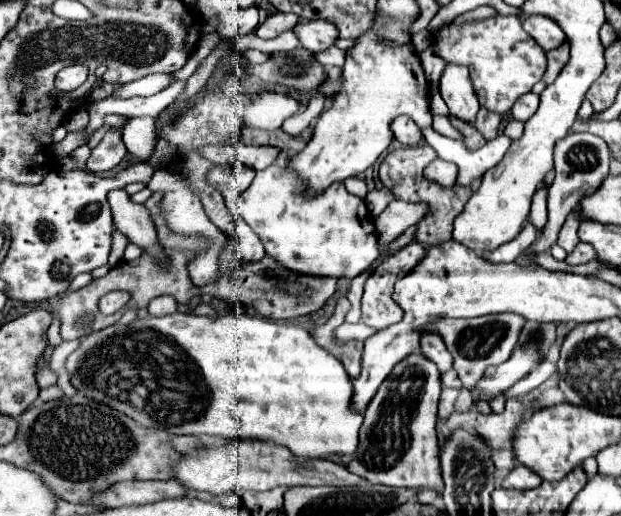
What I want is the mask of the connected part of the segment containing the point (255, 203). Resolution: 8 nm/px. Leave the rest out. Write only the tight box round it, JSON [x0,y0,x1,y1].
[239,165,377,277]

